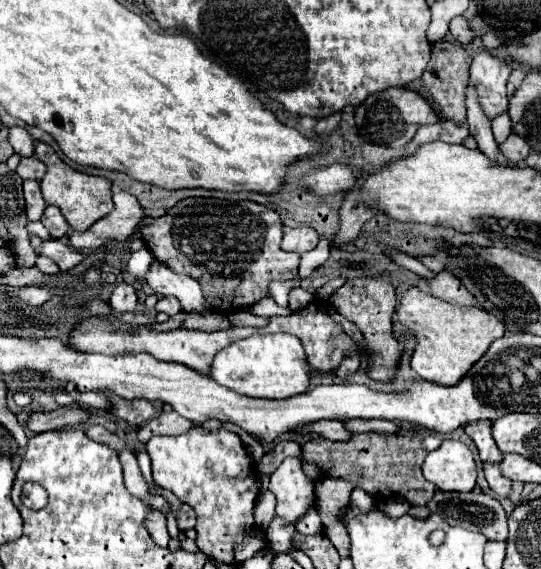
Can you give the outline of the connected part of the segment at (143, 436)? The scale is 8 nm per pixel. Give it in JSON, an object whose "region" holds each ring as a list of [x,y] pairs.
{"region":[[[162,411],[156,419],[150,419],[144,427],[138,429],[138,441],[146,445],[154,435],[182,435],[190,427],[192,423],[176,411]]]}

